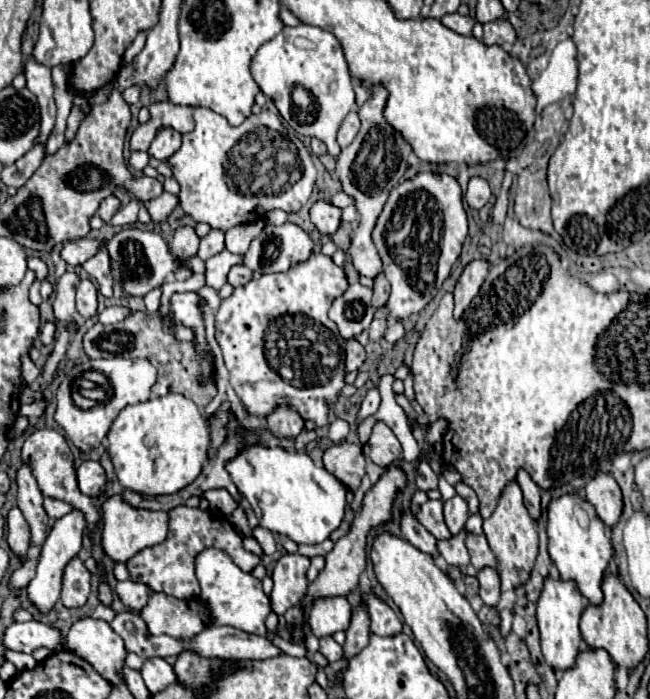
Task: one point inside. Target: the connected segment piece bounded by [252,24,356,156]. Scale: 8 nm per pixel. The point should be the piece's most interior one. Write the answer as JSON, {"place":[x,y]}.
{"place":[307,56]}

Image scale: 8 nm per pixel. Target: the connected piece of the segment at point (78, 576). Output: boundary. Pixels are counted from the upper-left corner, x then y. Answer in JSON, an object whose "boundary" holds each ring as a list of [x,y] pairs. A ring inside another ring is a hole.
{"boundary":[[[74,558],[68,562],[64,570],[60,600],[66,608],[80,608],[86,604],[88,596],[90,596],[90,572],[78,558]]]}

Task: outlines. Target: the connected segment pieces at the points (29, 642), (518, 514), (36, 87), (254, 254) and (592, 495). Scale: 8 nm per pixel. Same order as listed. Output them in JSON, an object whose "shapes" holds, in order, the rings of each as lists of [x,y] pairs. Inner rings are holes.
{"shapes":[[[[14,622],[10,624],[4,634],[2,634],[2,644],[6,650],[16,650],[16,652],[26,652],[30,654],[32,650],[46,646],[50,650],[60,650],[60,632],[52,626],[46,626],[42,622]]],[[[510,482],[498,500],[496,510],[490,518],[484,520],[484,534],[488,538],[488,544],[498,560],[498,572],[502,578],[502,592],[512,590],[520,584],[524,584],[530,576],[532,564],[538,554],[538,534],[536,534],[536,520],[528,514],[524,502],[522,502],[522,490],[518,482]]],[[[34,56],[28,58],[28,62],[24,64],[24,76],[26,76],[26,88],[36,94],[38,104],[40,104],[40,116],[42,116],[42,126],[40,126],[40,136],[36,142],[46,142],[48,134],[54,128],[56,122],[56,104],[54,104],[54,84],[50,78],[50,68],[46,68],[44,64],[36,62]]],[[[296,224],[266,226],[244,254],[244,264],[256,274],[288,272],[294,264],[302,264],[314,252],[312,238]]],[[[596,474],[588,484],[586,484],[586,500],[596,508],[598,518],[606,524],[606,526],[614,526],[620,518],[622,512],[622,492],[618,482],[614,480],[612,474]]]]}

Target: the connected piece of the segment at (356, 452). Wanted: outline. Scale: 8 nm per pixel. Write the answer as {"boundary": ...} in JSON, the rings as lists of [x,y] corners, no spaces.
{"boundary":[[[334,444],[324,452],[324,466],[332,472],[346,488],[356,490],[366,474],[366,458],[360,444]]]}

